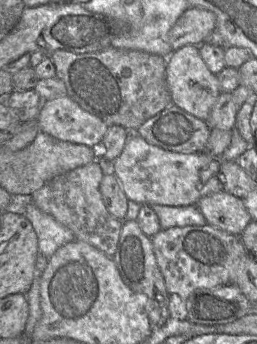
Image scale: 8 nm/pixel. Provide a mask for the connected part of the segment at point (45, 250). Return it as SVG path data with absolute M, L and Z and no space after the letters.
M30 198L26 199L24 216L31 222L37 234L39 252L47 258L61 246L75 239L71 230L41 211Z

